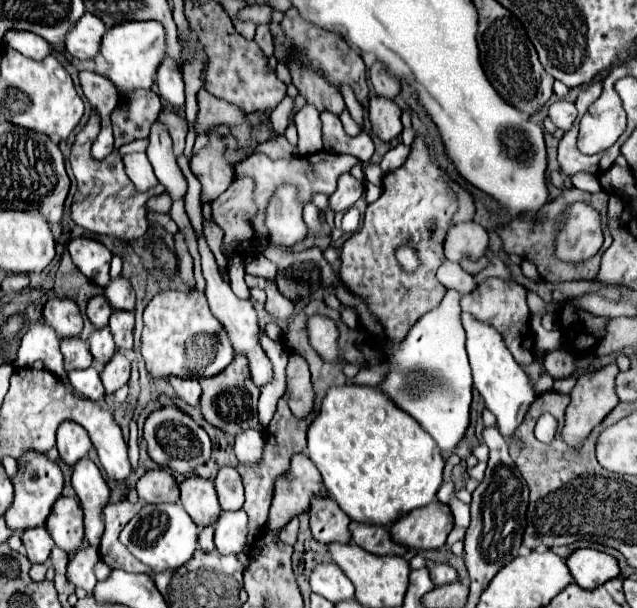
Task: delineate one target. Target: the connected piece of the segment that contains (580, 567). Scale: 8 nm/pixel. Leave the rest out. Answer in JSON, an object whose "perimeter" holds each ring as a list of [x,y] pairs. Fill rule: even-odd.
{"perimeter":[[[574,550],[566,560],[574,582],[580,588],[596,588],[612,578],[618,578],[618,560],[598,550]]]}

